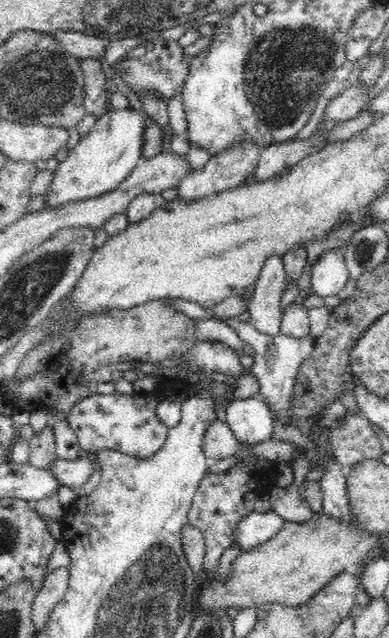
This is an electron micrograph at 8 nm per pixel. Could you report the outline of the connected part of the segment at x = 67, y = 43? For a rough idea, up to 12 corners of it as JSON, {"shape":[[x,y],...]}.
{"shape":[[75,30],[50,33],[72,56],[103,59],[108,40]]}

